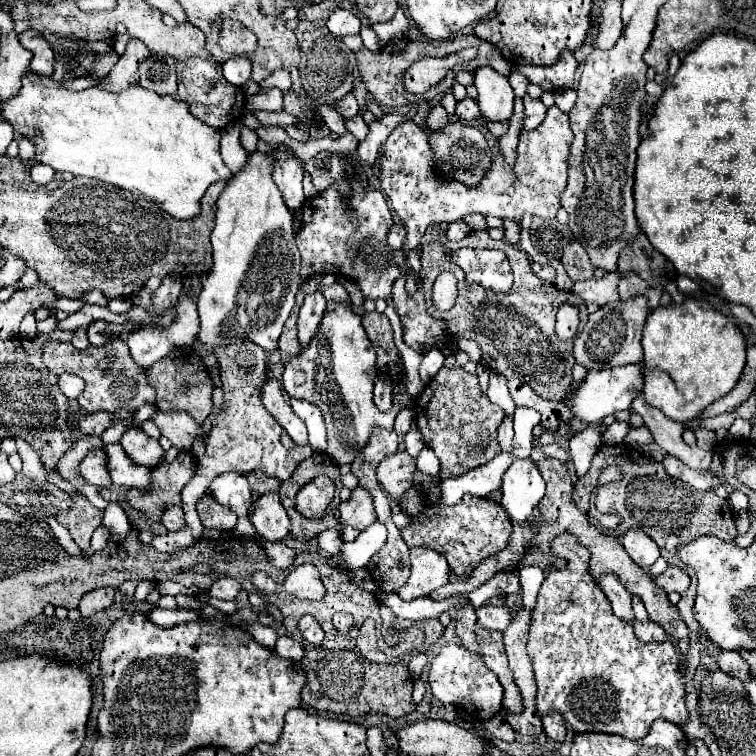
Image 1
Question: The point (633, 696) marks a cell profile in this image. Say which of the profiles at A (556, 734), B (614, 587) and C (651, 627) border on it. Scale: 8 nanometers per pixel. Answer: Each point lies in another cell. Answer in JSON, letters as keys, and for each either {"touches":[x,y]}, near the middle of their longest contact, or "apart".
{"A":{"touches":[559,713]},"B":{"touches":[610,603]},"C":{"touches":[642,641]}}

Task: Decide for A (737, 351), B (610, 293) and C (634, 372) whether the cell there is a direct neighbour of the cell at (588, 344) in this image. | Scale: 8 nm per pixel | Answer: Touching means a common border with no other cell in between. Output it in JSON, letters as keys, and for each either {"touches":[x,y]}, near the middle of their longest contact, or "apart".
{"A":{"touches":[641,336]},"B":{"touches":[609,302]},"C":{"touches":[615,367]}}

